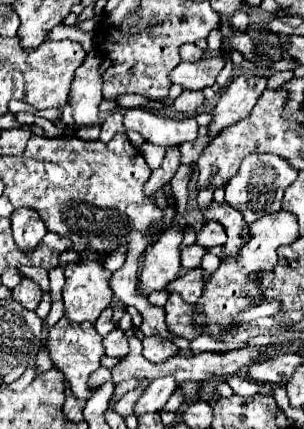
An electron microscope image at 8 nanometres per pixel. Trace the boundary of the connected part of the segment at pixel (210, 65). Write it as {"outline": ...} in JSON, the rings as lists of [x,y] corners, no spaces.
{"outline":[[[223,44],[223,46],[221,46],[221,54],[223,54],[223,58],[219,58],[219,56],[211,56],[211,58],[201,58],[201,60],[197,60],[197,62],[181,62],[181,64],[169,74],[169,76],[171,76],[171,82],[183,86],[185,90],[203,90],[205,86],[213,86],[215,80],[217,80],[217,76],[219,76],[219,72],[221,72],[223,66],[227,64],[225,58],[227,58],[231,52],[233,52],[233,50],[227,48],[227,46]]]}

